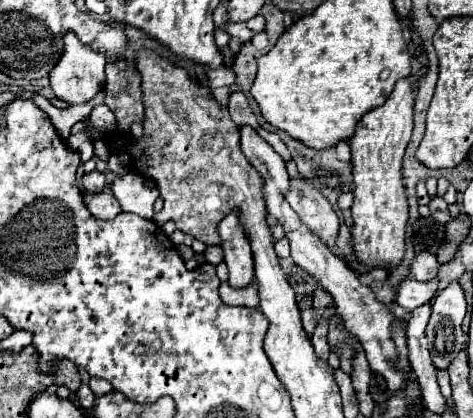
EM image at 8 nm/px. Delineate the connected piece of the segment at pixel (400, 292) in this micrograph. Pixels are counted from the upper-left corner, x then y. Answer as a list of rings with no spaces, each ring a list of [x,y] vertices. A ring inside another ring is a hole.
[[[404,278],[398,286],[394,286],[394,302],[412,312],[412,308],[418,308],[420,304],[432,300],[436,290],[438,278],[430,282],[416,282],[412,278]]]

